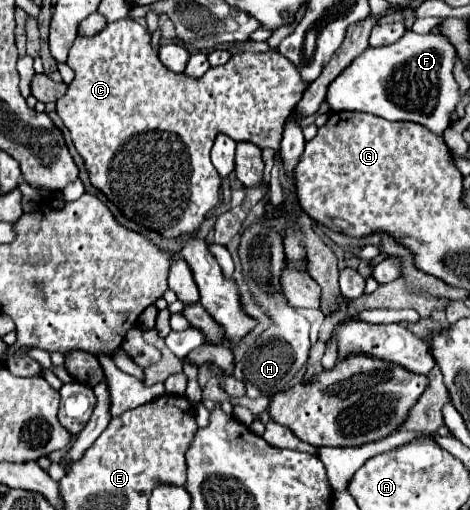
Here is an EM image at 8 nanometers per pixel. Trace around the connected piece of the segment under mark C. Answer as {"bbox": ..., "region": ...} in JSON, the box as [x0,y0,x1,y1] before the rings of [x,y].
{"bbox":[57,19,307,343],"region":[[[129,19],[107,23],[91,37],[79,35],[69,51],[67,65],[75,71],[75,79],[67,87],[67,93],[57,101],[57,115],[69,129],[73,145],[85,161],[91,185],[115,203],[127,219],[143,225],[145,229],[157,231],[165,239],[187,237],[181,247],[181,257],[189,265],[199,287],[201,305],[219,325],[225,327],[225,339],[237,343],[255,327],[255,321],[243,313],[235,281],[223,277],[217,259],[207,249],[207,243],[193,237],[207,211],[211,211],[219,201],[221,177],[209,159],[209,151],[219,133],[229,135],[233,141],[247,141],[255,143],[259,149],[269,147],[277,151],[283,125],[295,103],[303,97],[307,83],[301,79],[297,67],[287,57],[279,55],[279,51],[235,53],[225,65],[211,67],[201,79],[175,75],[161,63],[147,29]]]}

